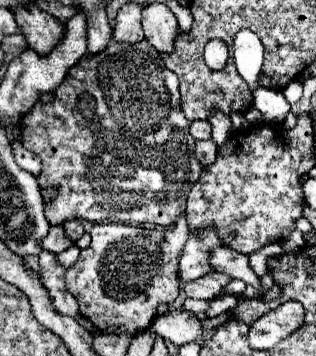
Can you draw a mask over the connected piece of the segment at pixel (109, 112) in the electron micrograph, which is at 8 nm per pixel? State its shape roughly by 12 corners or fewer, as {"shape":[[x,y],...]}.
{"shape":[[148,40],[20,120],[56,226],[170,226],[202,172]]}

